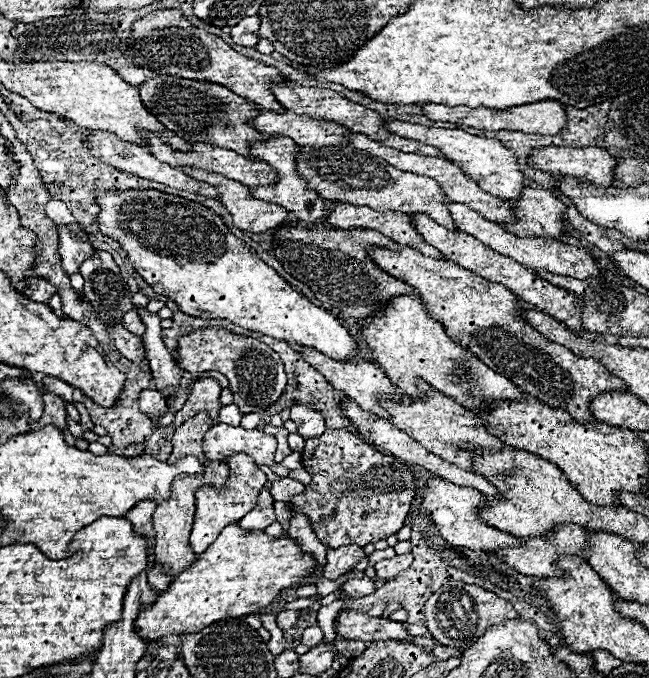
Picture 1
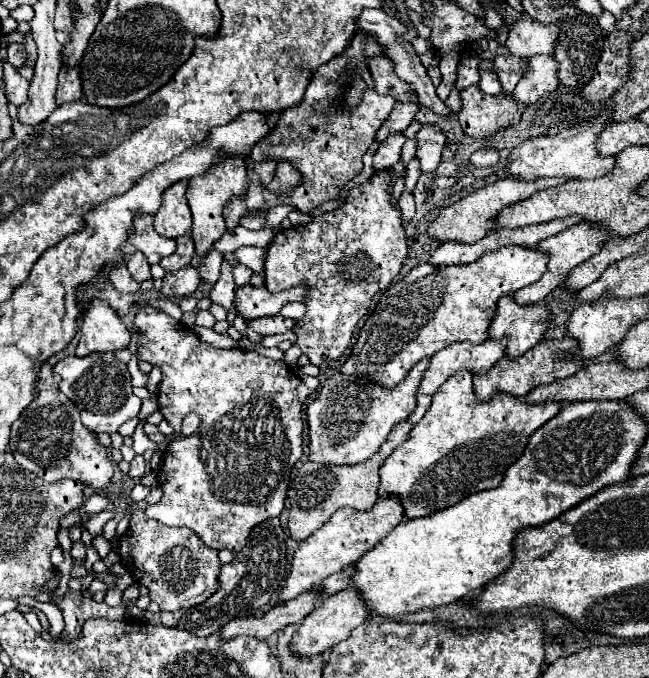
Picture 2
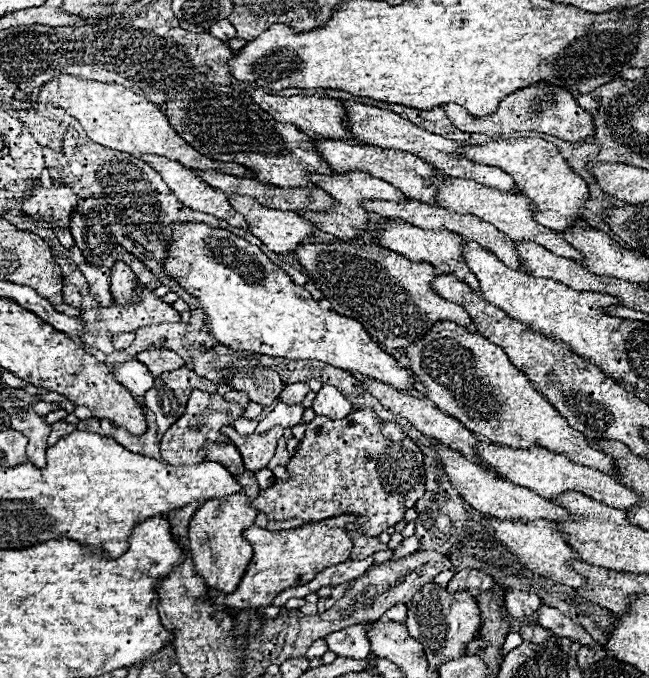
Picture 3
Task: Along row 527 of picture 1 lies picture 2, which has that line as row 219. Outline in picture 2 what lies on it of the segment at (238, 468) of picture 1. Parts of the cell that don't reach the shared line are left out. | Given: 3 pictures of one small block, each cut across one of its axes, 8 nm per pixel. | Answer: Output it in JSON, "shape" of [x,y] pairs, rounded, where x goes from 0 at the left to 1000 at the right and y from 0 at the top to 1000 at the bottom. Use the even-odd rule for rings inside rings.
{"shape":[[[348,230],[345,236],[333,239],[314,260],[299,260],[293,263],[293,274],[287,283],[293,310],[296,310],[296,354],[302,363],[302,375],[308,381],[314,381],[330,357],[336,357],[345,342],[348,342],[348,330],[345,330],[345,301],[351,301],[351,295],[357,295],[357,289],[373,289],[376,277],[382,277],[382,248],[376,242],[376,236],[364,233],[364,230]]]}

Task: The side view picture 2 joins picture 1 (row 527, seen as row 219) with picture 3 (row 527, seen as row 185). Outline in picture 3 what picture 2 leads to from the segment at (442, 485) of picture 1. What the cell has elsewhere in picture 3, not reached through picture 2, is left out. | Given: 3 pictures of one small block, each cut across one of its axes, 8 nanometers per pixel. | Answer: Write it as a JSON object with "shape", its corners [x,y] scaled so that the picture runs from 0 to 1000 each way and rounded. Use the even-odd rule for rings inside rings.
{"shape":[[[752,764],[752,779],[764,791],[764,796],[773,799],[783,811],[789,811],[823,847],[832,847],[832,850],[863,858],[869,864],[881,864],[888,870],[897,870],[903,864],[903,853],[888,847],[888,841],[875,838],[875,829],[894,826],[894,823],[891,823],[891,814],[872,799],[869,788],[860,782],[860,776],[854,770],[826,767],[820,773],[807,773],[807,770],[783,770],[783,767],[767,767],[767,764]]]}

